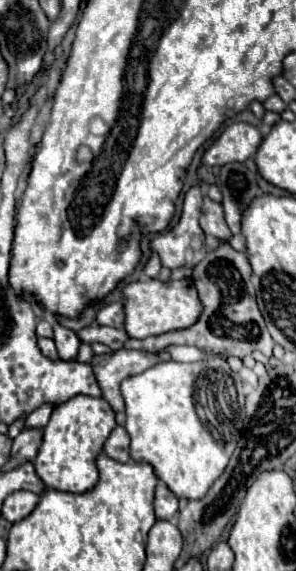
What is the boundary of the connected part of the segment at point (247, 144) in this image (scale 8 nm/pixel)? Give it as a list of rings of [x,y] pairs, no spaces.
[[[232,123],[220,137],[204,151],[202,163],[208,167],[224,165],[232,161],[246,161],[252,157],[262,141],[262,133],[250,123]]]

